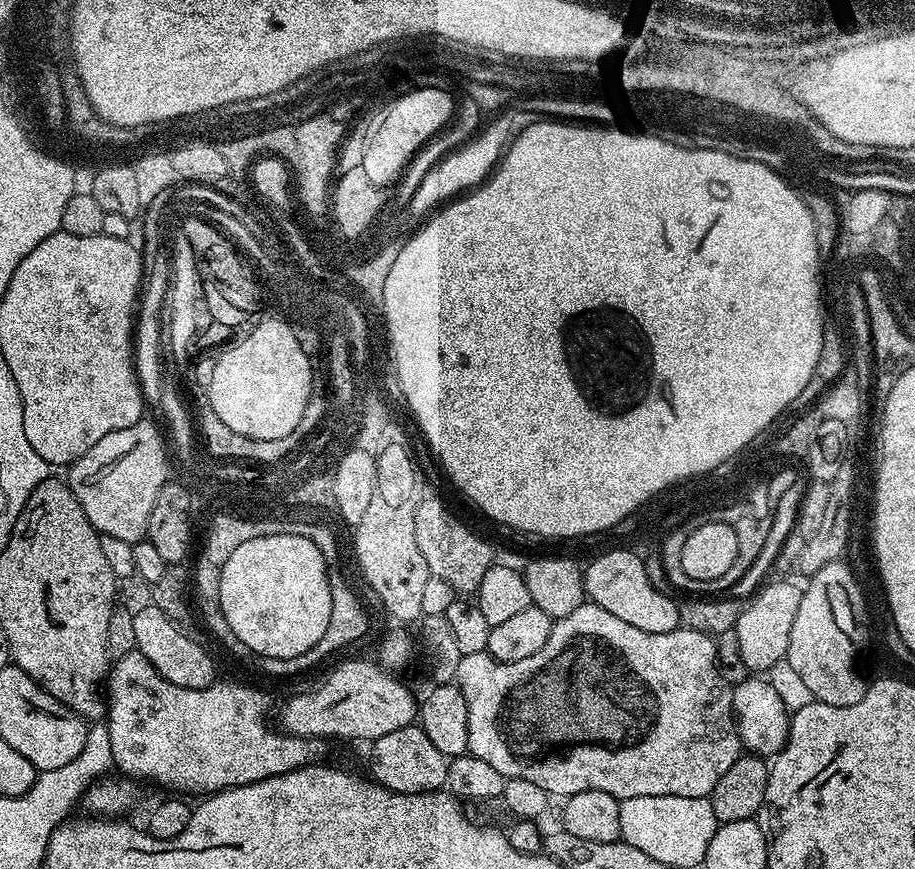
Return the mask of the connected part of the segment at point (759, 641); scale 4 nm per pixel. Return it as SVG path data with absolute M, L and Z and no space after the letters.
M772 578L745 603L734 629L734 637L736 652L741 662L752 671L749 673L767 673L768 669L787 657L790 630L794 627L794 617L798 615L803 593L803 587L795 579Z

